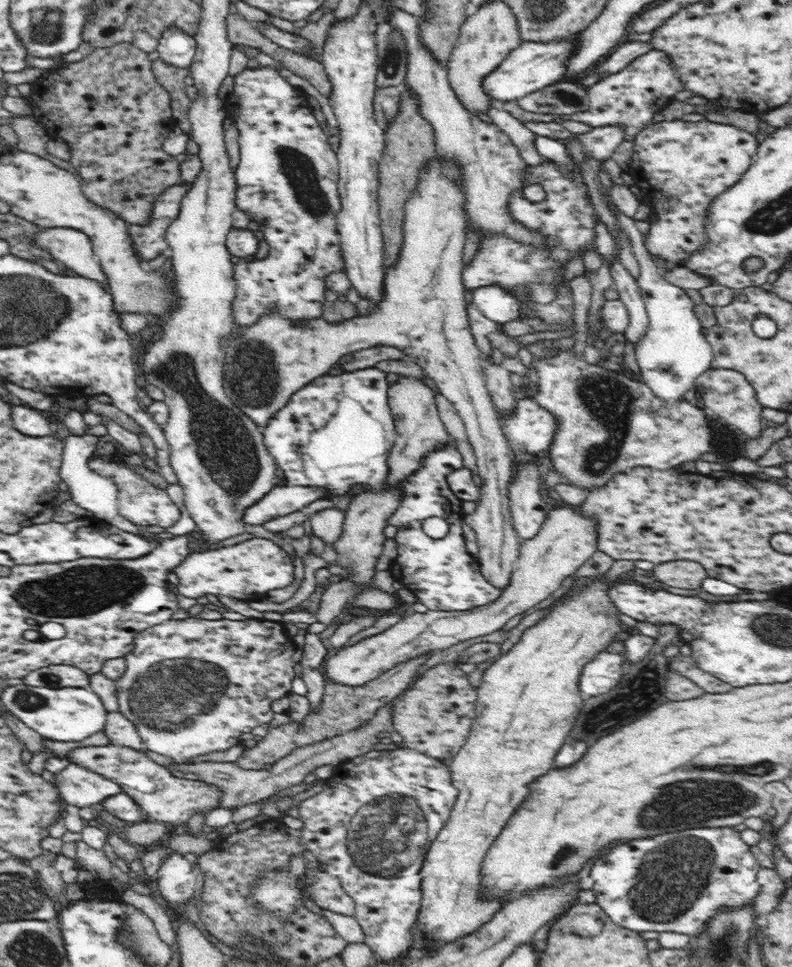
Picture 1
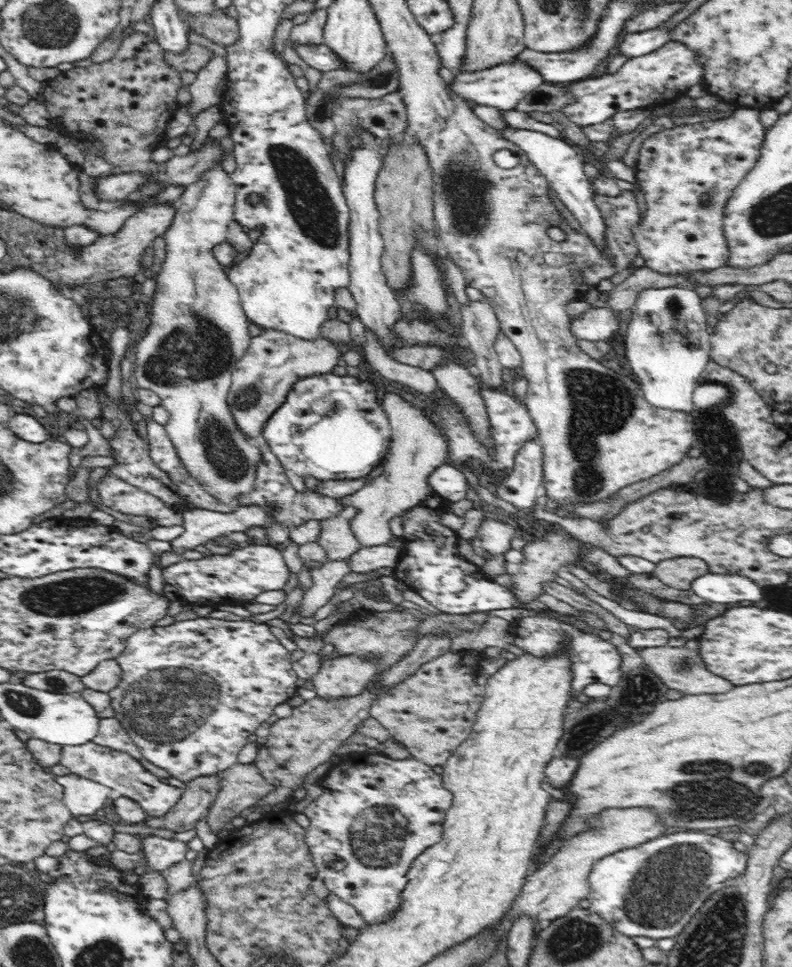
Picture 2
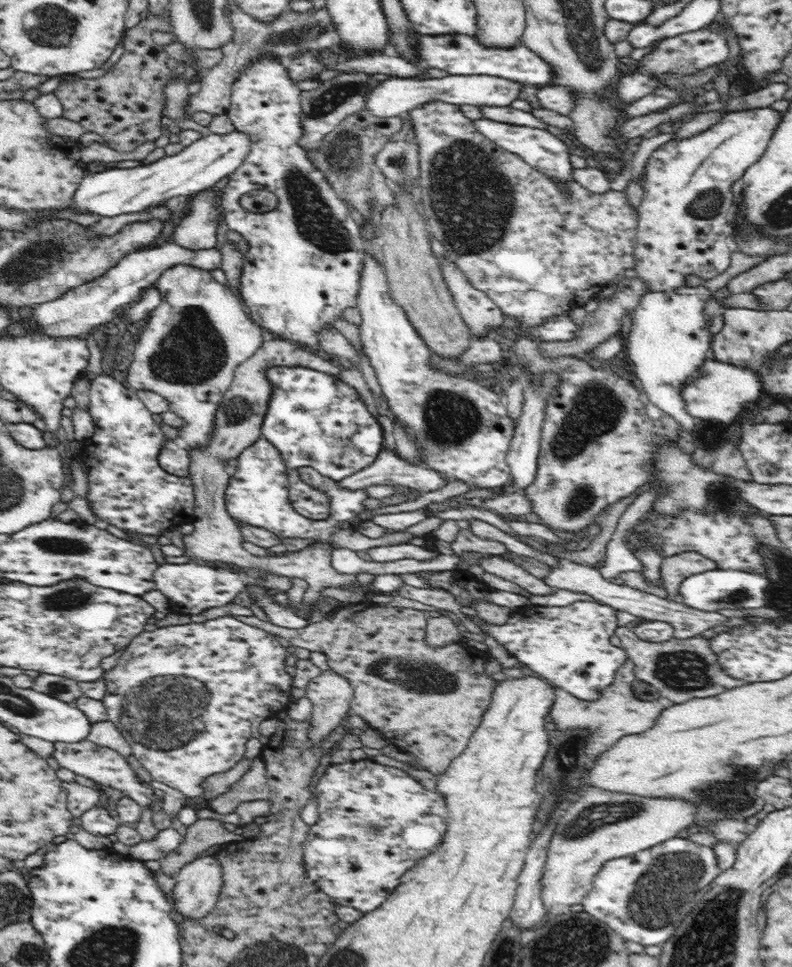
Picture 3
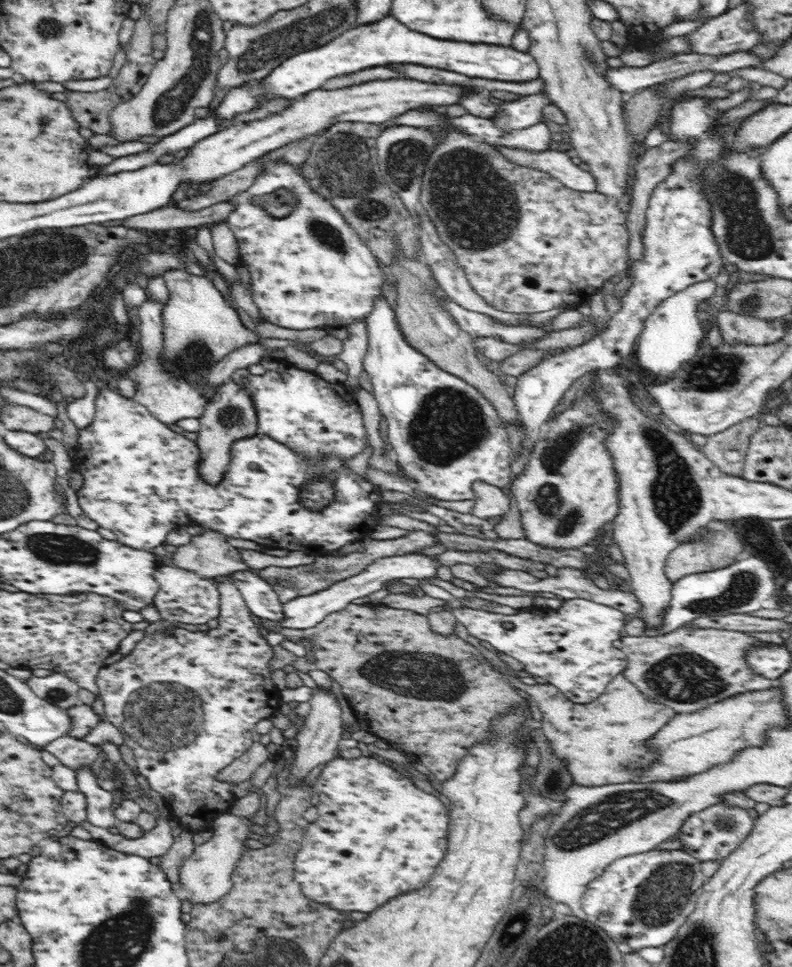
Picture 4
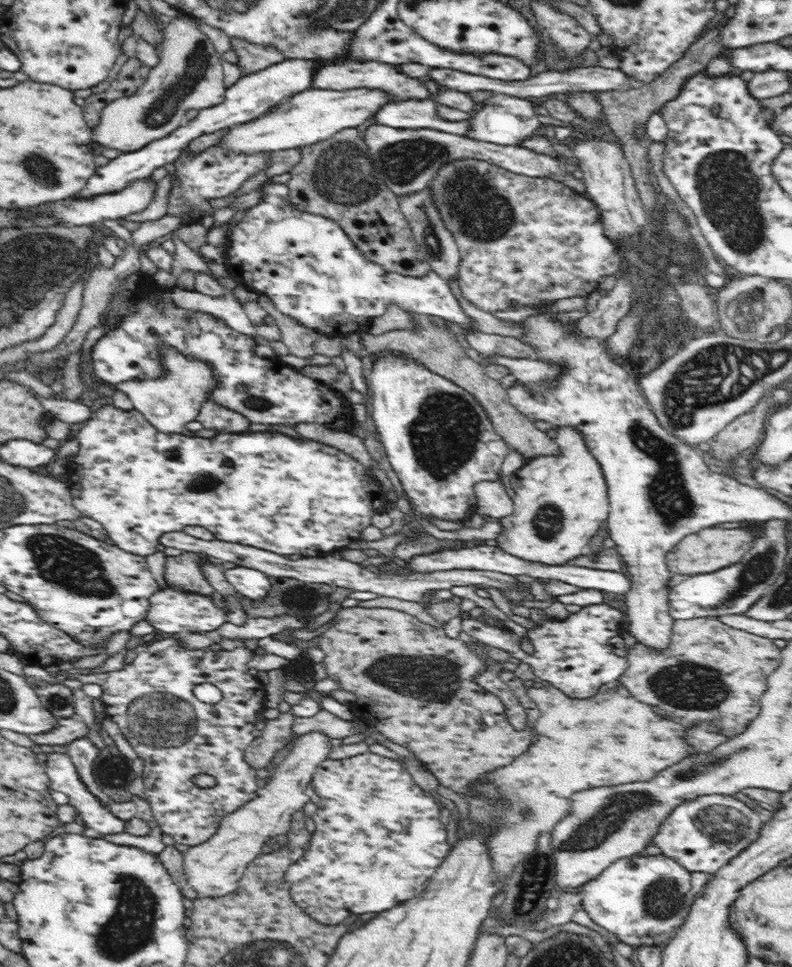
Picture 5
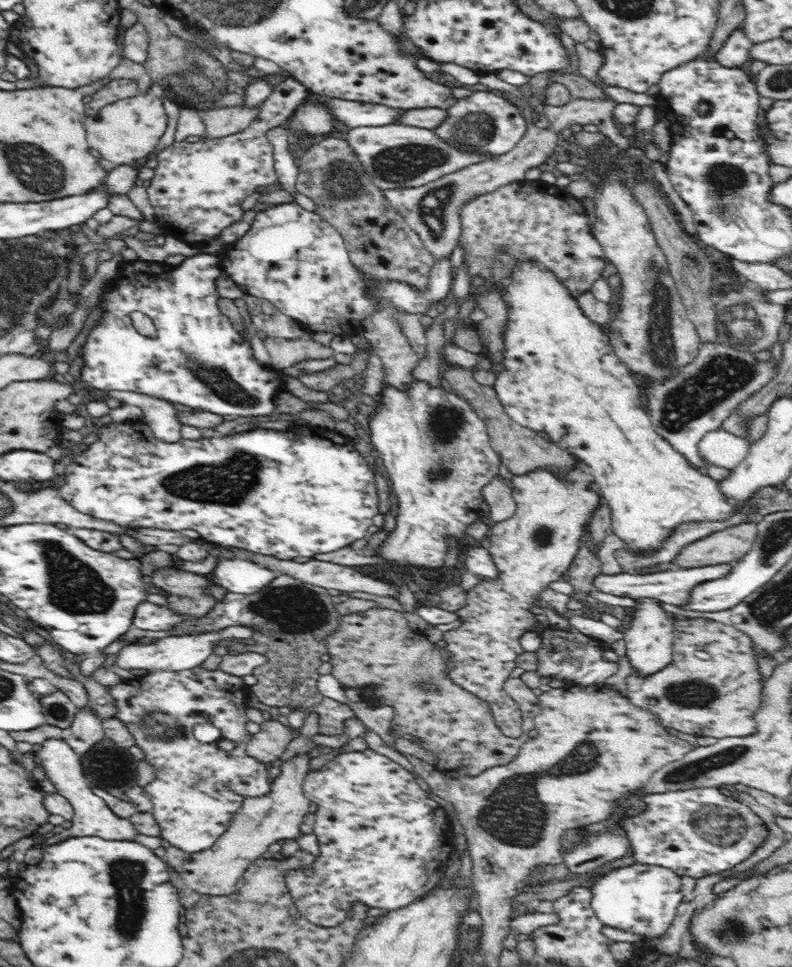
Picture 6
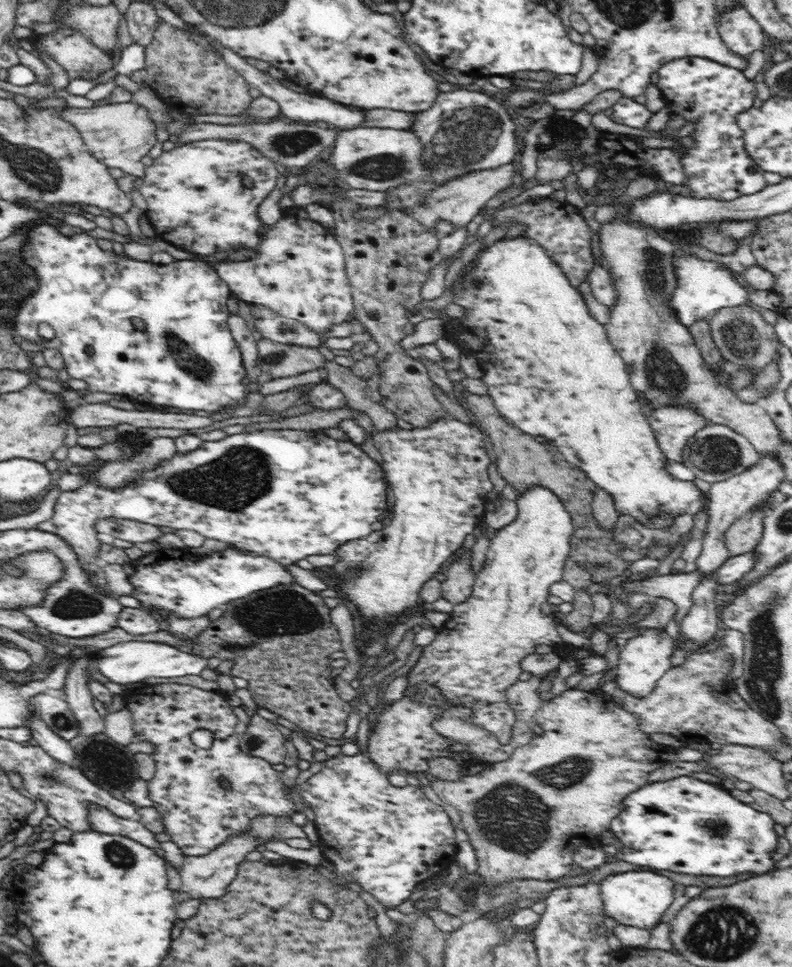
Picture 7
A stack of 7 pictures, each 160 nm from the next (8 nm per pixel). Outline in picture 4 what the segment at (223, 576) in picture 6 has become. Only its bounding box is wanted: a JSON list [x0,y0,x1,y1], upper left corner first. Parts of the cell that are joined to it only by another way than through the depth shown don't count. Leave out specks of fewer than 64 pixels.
[230,570,284,622]

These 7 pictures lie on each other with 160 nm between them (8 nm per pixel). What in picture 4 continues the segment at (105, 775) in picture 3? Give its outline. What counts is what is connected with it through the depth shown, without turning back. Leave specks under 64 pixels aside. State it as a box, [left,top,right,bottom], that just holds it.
[45,736,98,771]

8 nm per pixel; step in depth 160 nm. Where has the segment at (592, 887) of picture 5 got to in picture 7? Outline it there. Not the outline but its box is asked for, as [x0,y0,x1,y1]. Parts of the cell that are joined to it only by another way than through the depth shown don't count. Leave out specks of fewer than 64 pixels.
[599,870,676,930]

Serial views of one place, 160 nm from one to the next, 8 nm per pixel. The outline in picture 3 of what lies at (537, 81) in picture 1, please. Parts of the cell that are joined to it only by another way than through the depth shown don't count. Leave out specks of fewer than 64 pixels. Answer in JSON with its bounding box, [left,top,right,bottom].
[366,76,522,117]

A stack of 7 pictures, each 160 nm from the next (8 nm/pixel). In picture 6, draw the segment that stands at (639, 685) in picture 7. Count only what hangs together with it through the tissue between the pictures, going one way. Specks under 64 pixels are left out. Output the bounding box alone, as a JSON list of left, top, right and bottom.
[623,598,676,675]

